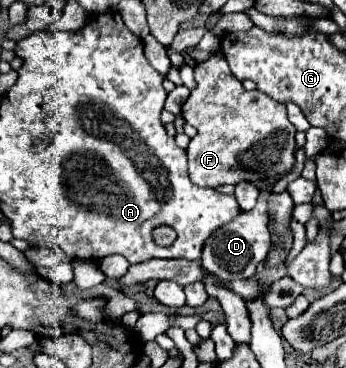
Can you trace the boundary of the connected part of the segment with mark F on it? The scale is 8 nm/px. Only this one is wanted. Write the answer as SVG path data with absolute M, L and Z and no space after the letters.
M221 53L199 63L195 67L197 87L191 91L189 99L183 105L185 123L197 129L197 135L187 147L189 157L189 179L199 187L219 187L219 185L237 185L241 181L261 181L273 177L275 173L291 171L295 165L295 127L287 119L285 105L273 101L265 93L245 91L241 81L231 73L225 57Z

